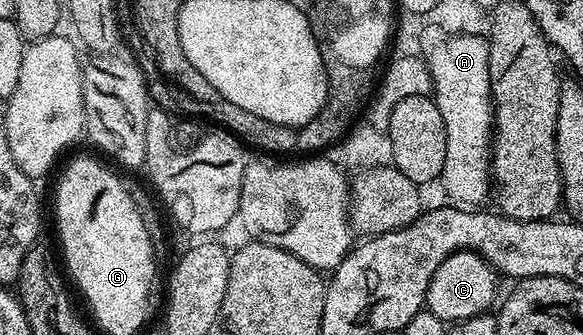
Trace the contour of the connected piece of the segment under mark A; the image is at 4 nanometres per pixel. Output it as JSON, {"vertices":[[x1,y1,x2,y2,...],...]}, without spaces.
{"vertices":[[431,31,424,39,421,54,430,78,433,80,432,97,437,101,443,126,447,130,447,158,439,177,450,201,461,206,481,206,491,196,491,137,493,135,493,95,489,81,489,41,484,35,459,33,439,36]]}

